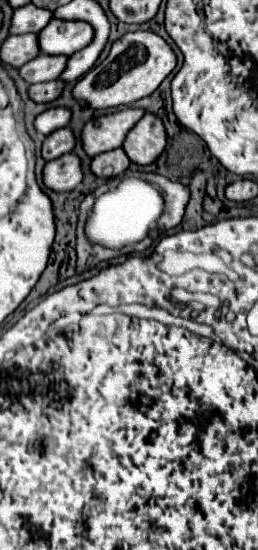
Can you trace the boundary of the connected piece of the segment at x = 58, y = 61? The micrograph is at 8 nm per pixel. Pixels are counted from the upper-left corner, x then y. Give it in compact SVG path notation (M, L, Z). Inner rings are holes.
M40 54L40 56L36 56L34 60L30 60L28 64L24 64L20 68L20 76L28 84L58 80L60 74L62 74L62 70L66 70L66 64L68 64L68 56Z

